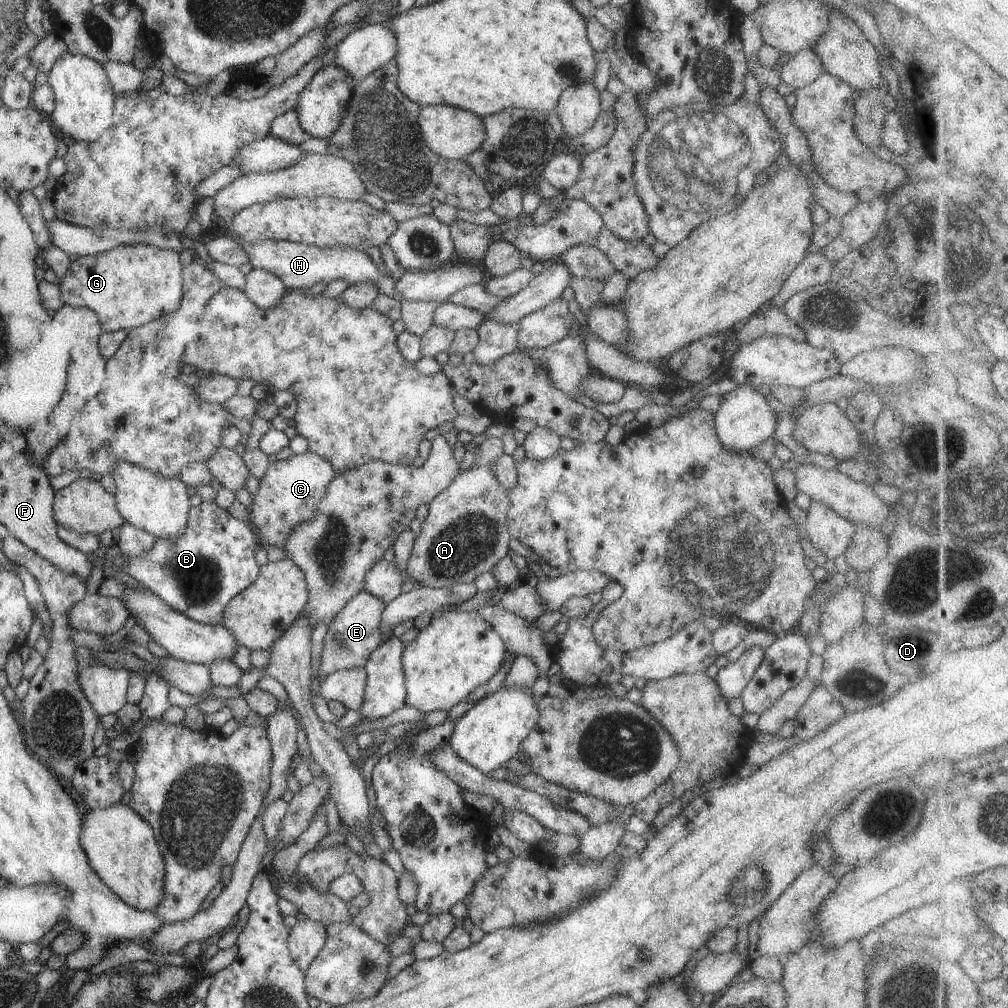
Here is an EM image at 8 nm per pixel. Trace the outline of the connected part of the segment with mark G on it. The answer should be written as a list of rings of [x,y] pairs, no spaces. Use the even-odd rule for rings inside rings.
[[[150,244],[118,245],[112,250],[79,257],[70,264],[64,278],[59,281],[59,287],[65,304],[89,308],[96,312],[102,331],[112,332],[122,329],[129,331],[156,317],[170,314],[181,305],[183,297],[182,269],[180,253],[176,250],[156,248]]]

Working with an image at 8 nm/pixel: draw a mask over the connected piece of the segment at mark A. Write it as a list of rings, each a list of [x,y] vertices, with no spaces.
[[[488,437],[478,445],[476,462],[468,470],[458,471],[452,484],[445,488],[430,502],[426,520],[422,522],[421,531],[414,540],[414,546],[404,572],[412,576],[420,585],[430,588],[451,587],[456,583],[472,583],[483,572],[492,570],[504,556],[508,555],[508,543],[511,539],[506,518],[509,514],[510,499],[506,489],[496,480],[492,466],[494,460],[503,453],[503,439]]]

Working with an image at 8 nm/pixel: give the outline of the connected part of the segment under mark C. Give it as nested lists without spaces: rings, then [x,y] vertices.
[[[309,449],[302,454],[293,454],[284,460],[269,463],[259,490],[251,494],[252,502],[247,506],[250,518],[248,526],[258,538],[259,549],[265,546],[282,548],[292,528],[296,528],[298,523],[312,520],[328,484],[336,475],[332,462]]]

